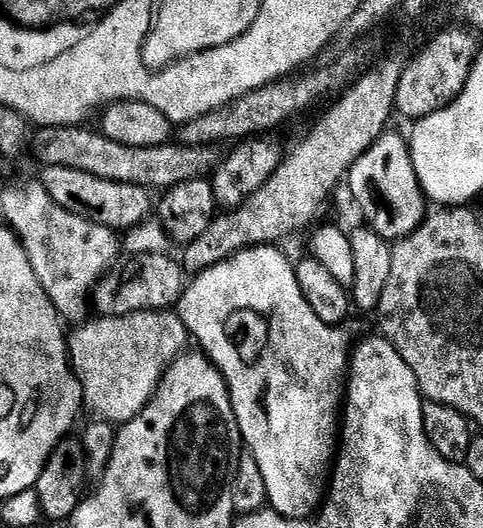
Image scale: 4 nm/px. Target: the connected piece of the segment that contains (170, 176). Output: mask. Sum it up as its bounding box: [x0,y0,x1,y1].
[32,126,224,190]

